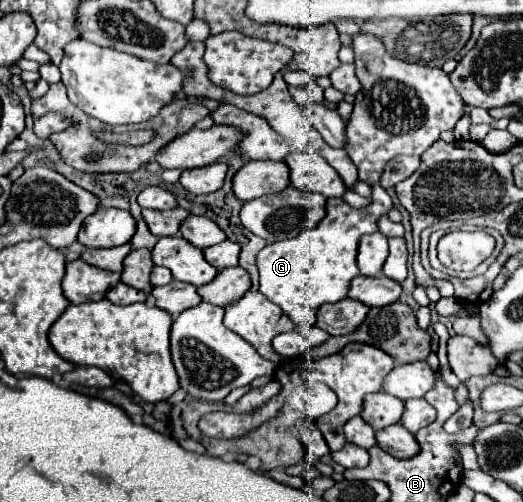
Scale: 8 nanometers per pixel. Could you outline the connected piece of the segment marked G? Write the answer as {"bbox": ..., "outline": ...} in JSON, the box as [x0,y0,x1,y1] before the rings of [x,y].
{"bbox":[258,183,392,328],"outline":[[[378,183],[372,185],[372,204],[364,206],[364,208],[352,208],[348,206],[342,198],[330,198],[328,204],[328,212],[324,216],[324,220],[310,228],[304,230],[300,236],[290,238],[290,240],[282,240],[282,242],[274,242],[264,246],[264,250],[260,250],[258,254],[258,270],[260,270],[260,292],[274,304],[278,304],[284,314],[298,326],[298,328],[306,328],[310,324],[314,324],[316,312],[322,304],[326,302],[338,302],[348,294],[348,286],[352,282],[352,278],[358,276],[358,266],[356,266],[356,252],[358,252],[358,240],[362,234],[370,234],[370,232],[378,232],[378,218],[382,214],[386,214],[392,208],[392,200],[388,196],[388,192]]]}

